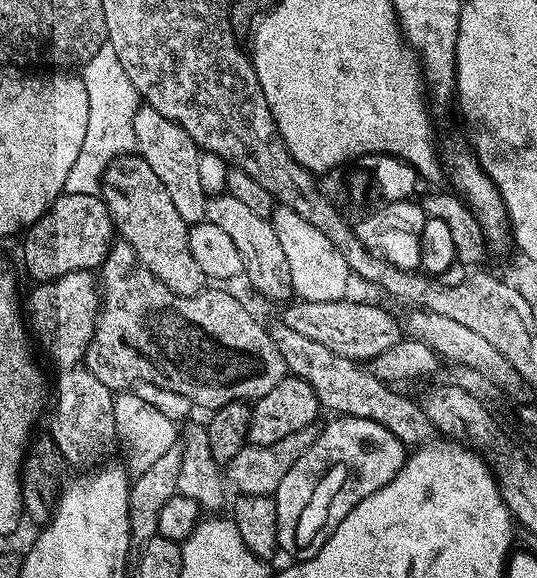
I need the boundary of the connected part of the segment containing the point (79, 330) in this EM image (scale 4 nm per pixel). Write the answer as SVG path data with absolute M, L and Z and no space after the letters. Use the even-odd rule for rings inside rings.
M75 271L66 273L47 283L36 283L33 291L26 295L26 327L31 338L57 363L57 368L67 369L83 364L84 354L96 327L96 316L100 314L101 292L98 290L98 279L92 271Z

